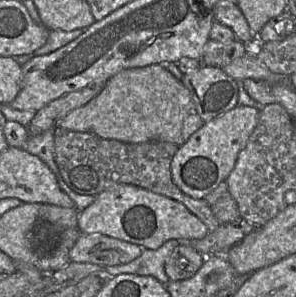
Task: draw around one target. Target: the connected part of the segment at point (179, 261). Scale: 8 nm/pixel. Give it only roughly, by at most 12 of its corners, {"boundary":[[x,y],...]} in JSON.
{"boundary":[[180,244],[165,263],[172,281],[194,276],[205,256]]}

